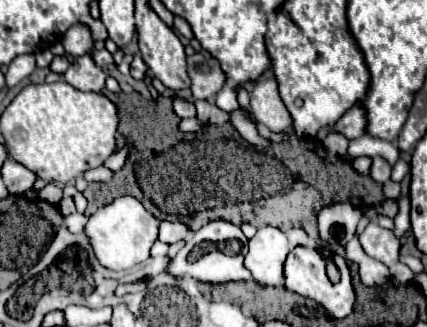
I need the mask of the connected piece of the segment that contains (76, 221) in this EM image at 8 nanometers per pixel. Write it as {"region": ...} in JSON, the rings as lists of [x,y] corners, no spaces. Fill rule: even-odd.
{"region":[[[74,212],[74,214],[70,214],[70,216],[66,216],[66,218],[64,218],[64,226],[66,226],[70,232],[80,232],[80,230],[84,228],[86,220],[88,220],[88,218],[86,218],[84,214]]]}

